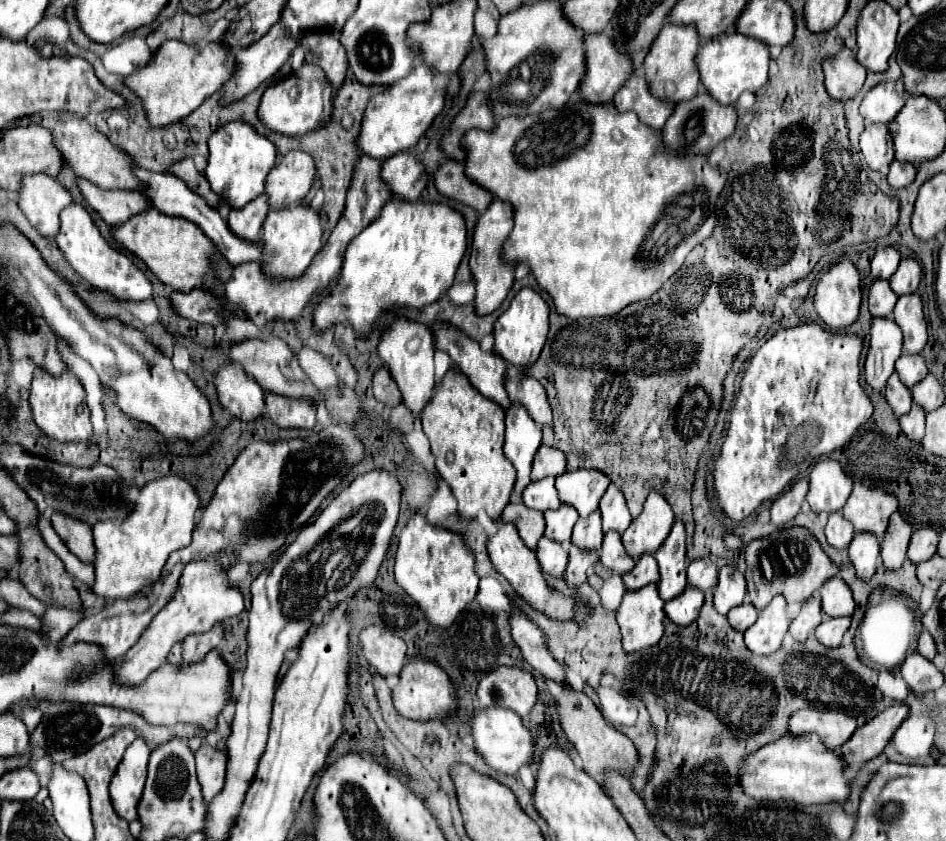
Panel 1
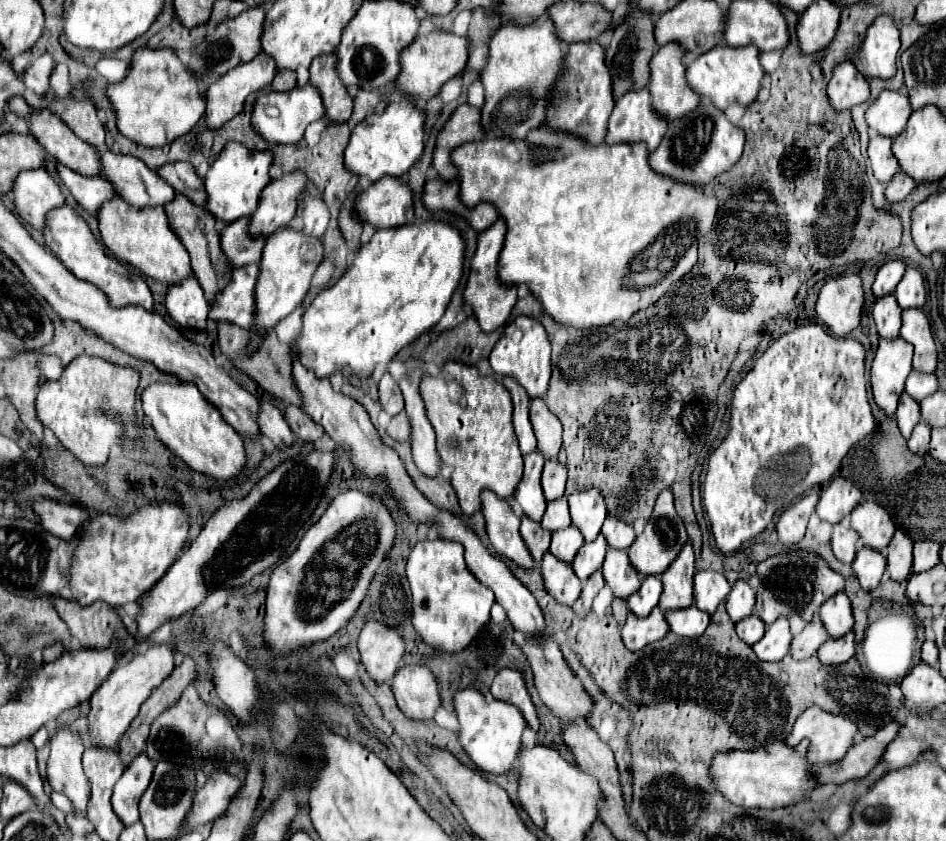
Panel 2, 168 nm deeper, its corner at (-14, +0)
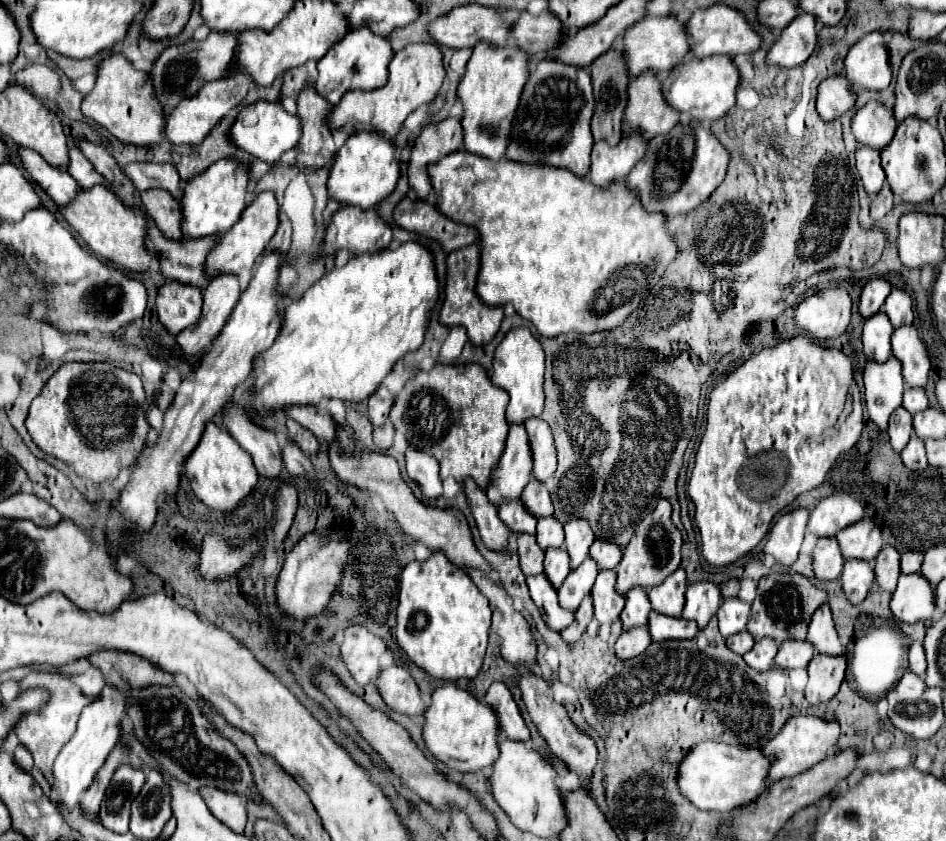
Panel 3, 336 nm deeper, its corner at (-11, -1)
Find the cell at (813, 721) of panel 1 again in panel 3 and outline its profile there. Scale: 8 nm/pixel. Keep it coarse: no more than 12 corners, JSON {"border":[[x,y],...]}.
{"border":[[792,716],[762,752],[768,780],[806,772],[836,748],[840,724]]}

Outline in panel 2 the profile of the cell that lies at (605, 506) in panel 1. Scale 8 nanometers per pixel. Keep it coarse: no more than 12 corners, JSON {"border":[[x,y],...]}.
{"border":[[607,517],[601,533],[611,549],[629,549],[633,527]]}

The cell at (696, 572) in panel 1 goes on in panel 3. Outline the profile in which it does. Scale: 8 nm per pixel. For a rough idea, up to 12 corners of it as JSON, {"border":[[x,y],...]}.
{"border":[[694,582],[686,588],[682,618],[704,628],[722,604],[720,586]]}

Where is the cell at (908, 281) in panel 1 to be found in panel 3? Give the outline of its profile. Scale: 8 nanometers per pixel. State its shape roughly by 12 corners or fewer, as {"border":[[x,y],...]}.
{"border":[[892,288],[882,310],[894,328],[912,324],[910,292]]}

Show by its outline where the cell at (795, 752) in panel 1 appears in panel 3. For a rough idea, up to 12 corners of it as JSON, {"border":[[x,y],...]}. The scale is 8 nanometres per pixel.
{"border":[[702,742],[680,762],[694,806],[730,814],[768,790],[760,748]]}

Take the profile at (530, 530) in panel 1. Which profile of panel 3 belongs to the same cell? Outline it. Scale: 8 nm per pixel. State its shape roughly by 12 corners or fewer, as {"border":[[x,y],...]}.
{"border":[[518,534],[520,566],[526,576],[542,572],[544,552],[536,536]]}

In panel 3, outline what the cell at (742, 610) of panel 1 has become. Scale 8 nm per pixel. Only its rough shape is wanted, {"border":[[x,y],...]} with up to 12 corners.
{"border":[[746,630],[732,634],[726,640],[730,650],[738,654],[754,646],[752,638]]}

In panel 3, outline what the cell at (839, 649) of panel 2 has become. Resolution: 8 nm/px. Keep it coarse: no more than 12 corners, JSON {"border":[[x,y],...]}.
{"border":[[816,654],[808,664],[806,698],[830,700],[846,670],[846,656]]}

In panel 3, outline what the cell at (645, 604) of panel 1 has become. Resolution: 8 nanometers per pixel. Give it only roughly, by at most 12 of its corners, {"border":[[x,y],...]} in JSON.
{"border":[[650,626],[626,630],[616,640],[616,656],[628,660],[652,644]]}

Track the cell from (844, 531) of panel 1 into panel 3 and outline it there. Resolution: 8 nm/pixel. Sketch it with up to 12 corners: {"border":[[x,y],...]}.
{"border":[[834,536],[820,538],[812,552],[814,574],[832,580],[846,558]]}

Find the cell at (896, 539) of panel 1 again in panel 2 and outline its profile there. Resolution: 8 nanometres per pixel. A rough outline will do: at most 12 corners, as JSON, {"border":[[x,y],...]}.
{"border":[[897,529],[887,547],[887,571],[905,581],[913,565],[913,541]]}

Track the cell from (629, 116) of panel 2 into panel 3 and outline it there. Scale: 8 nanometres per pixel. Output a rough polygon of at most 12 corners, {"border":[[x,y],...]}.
{"border":[[634,130],[616,146],[598,140],[590,180],[624,180],[644,156],[646,140]]}

